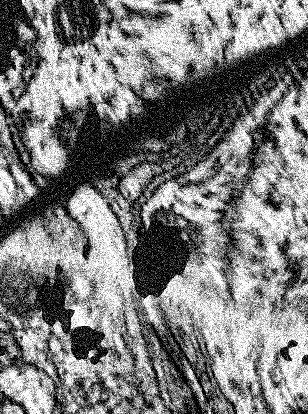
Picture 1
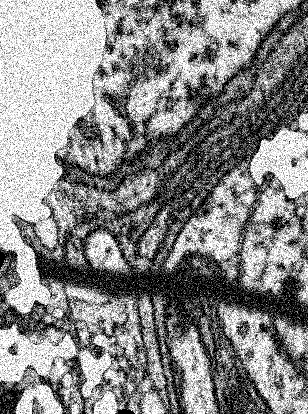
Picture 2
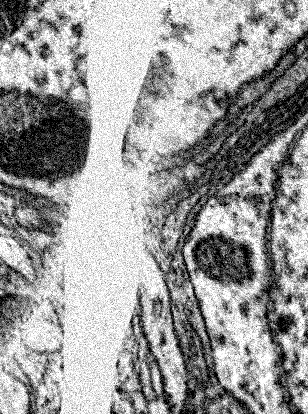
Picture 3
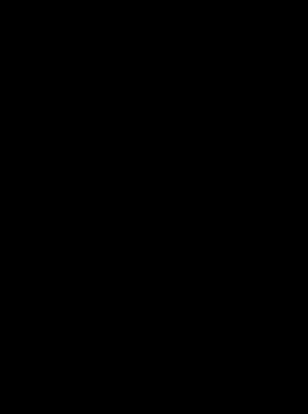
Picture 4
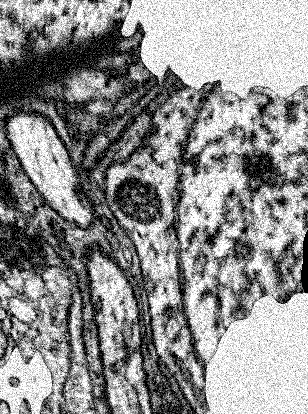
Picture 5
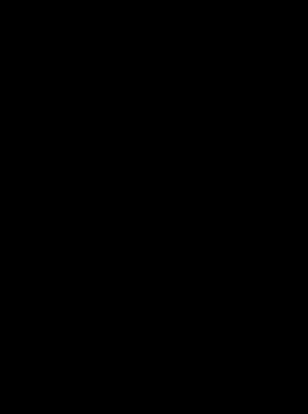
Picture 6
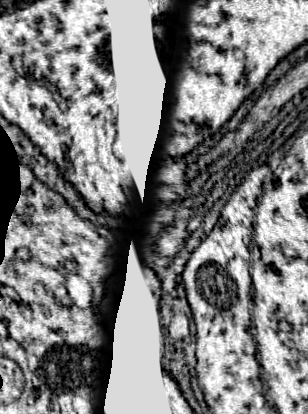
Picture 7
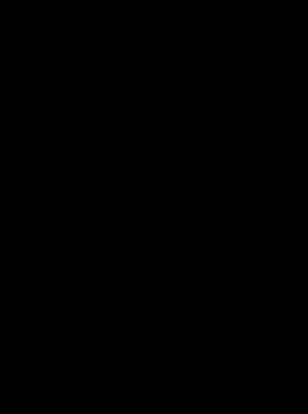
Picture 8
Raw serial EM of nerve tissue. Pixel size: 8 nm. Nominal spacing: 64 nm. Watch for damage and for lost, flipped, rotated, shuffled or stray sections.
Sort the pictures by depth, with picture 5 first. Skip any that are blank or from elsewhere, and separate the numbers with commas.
5, 7, 2, 1, 3

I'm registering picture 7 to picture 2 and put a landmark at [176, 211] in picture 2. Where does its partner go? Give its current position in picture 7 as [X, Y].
[202, 224]

